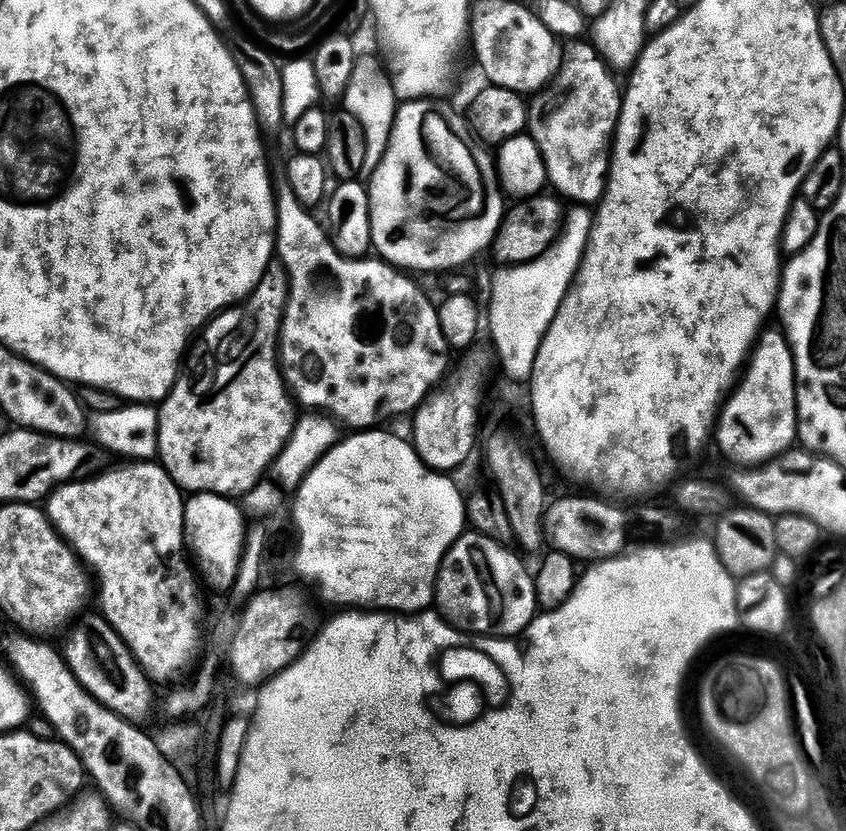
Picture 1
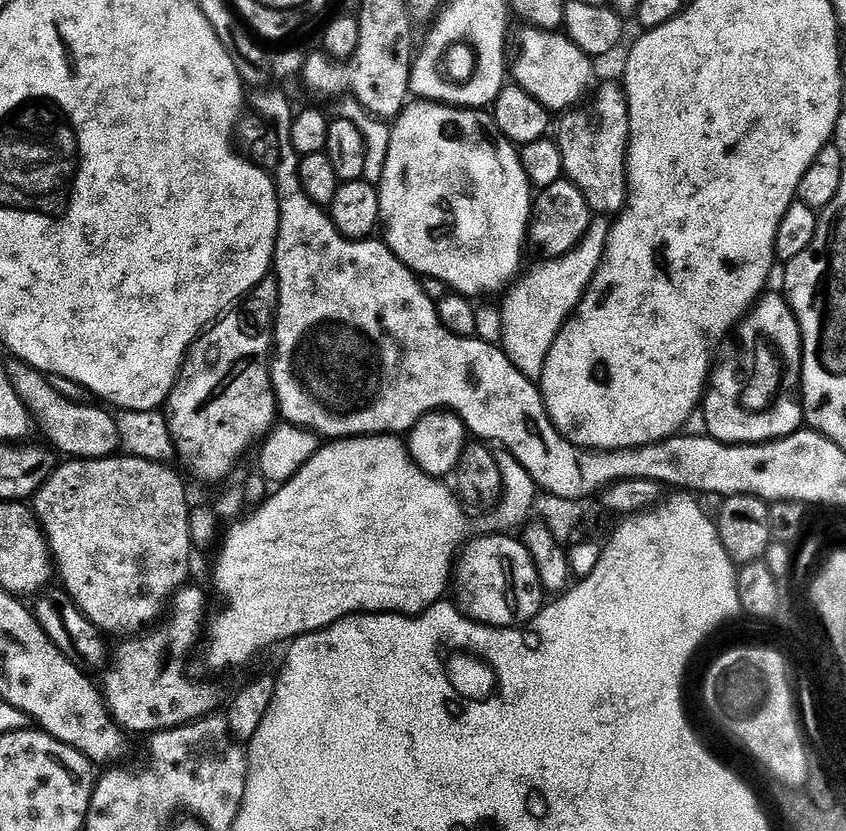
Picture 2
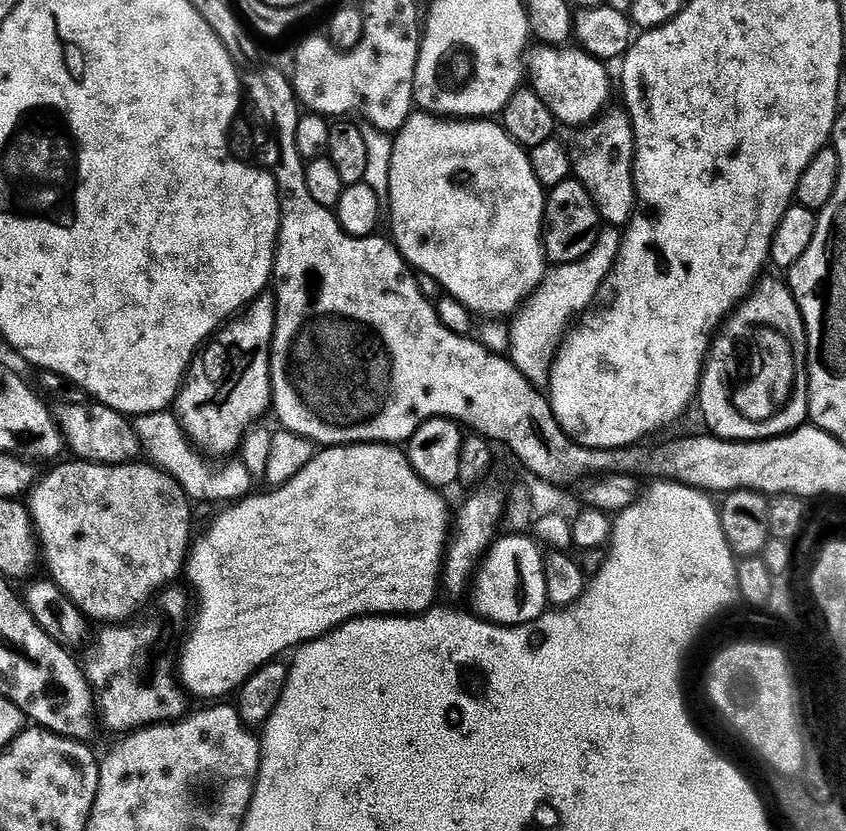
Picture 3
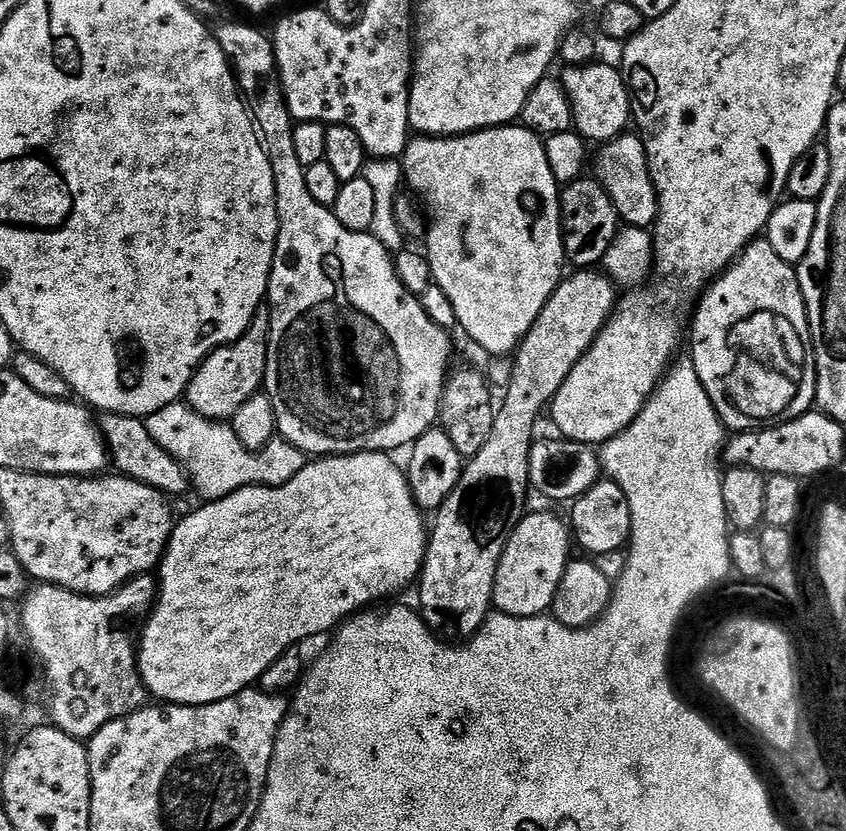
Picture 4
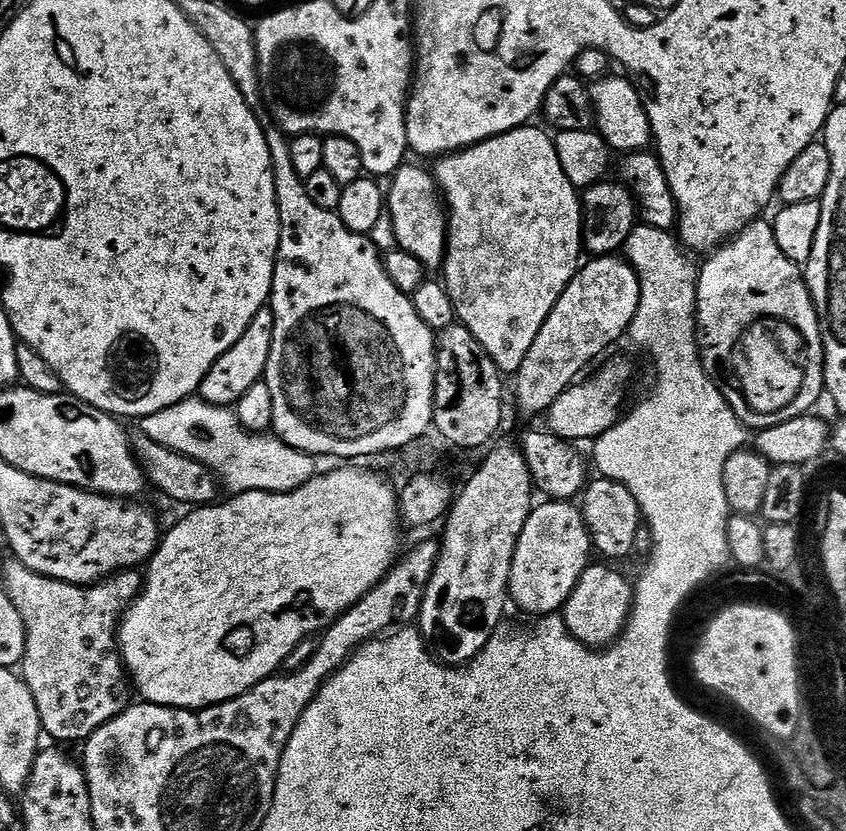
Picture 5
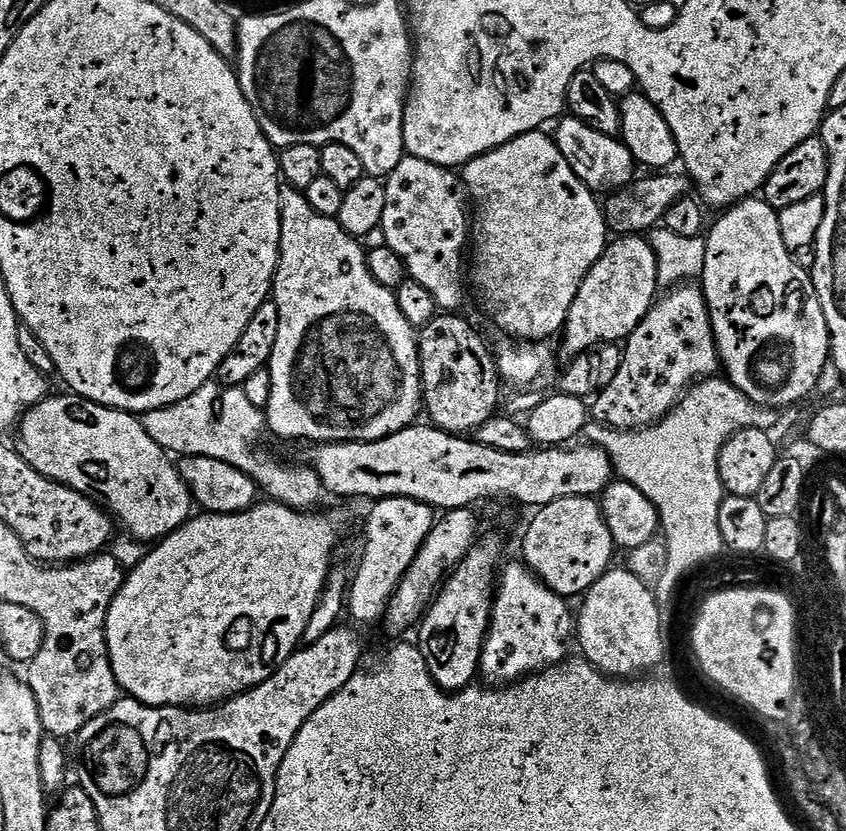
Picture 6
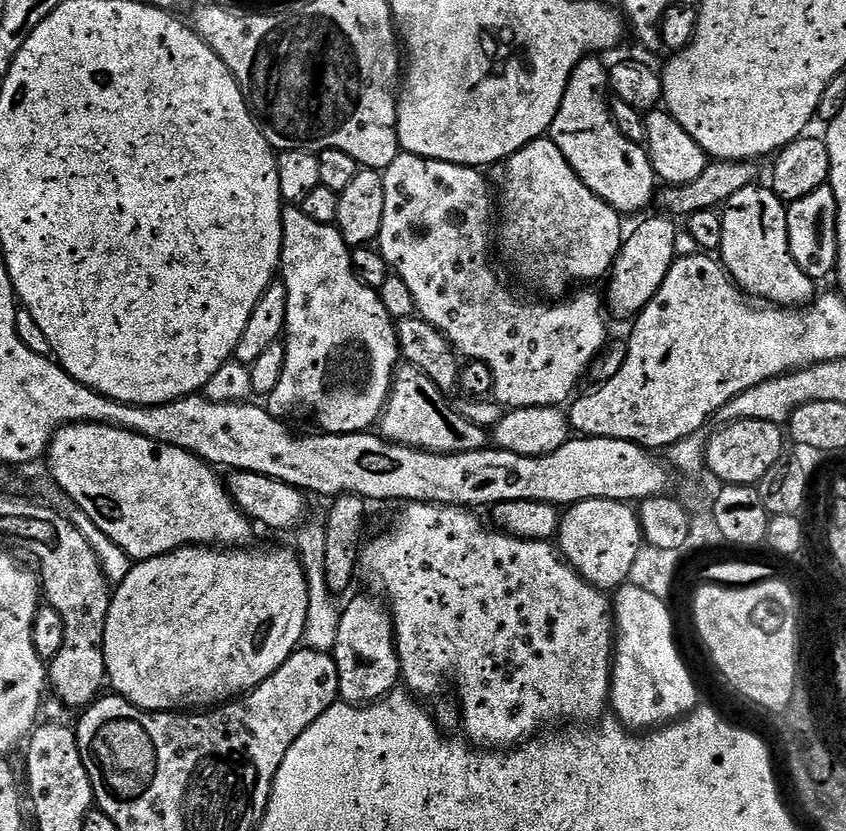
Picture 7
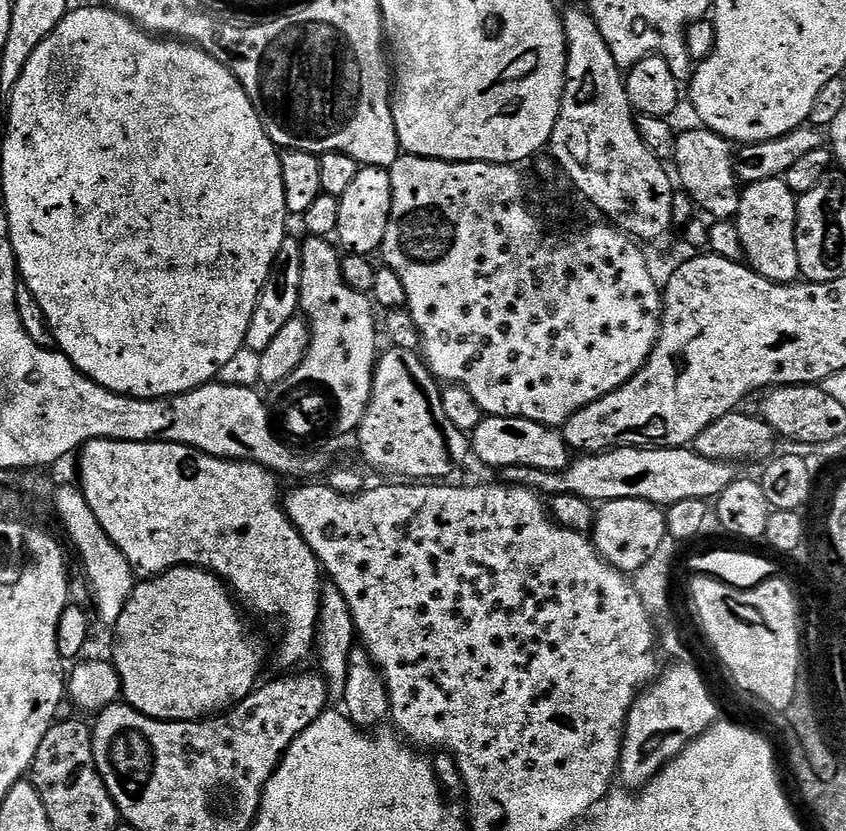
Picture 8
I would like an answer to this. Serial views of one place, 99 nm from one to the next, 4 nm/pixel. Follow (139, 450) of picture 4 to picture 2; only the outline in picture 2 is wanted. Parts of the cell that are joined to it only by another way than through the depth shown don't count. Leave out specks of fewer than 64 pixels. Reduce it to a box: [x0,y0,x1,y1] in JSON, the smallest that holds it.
[2,358,120,460]

